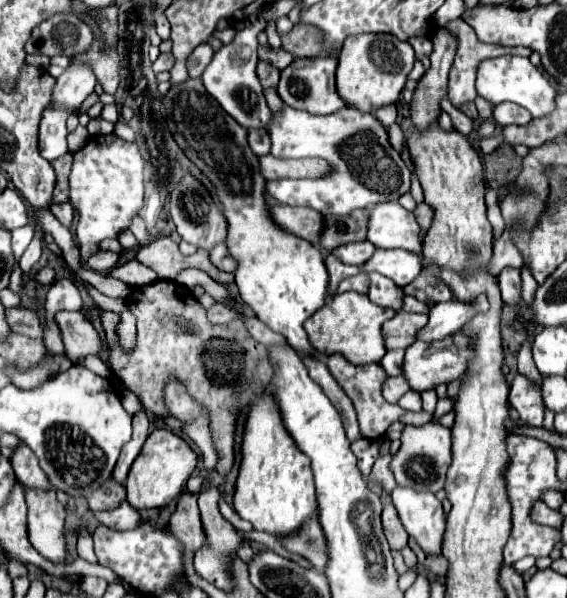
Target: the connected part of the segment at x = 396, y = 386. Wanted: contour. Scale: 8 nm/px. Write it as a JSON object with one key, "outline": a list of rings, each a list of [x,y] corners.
{"outline":[[[397,376],[397,378],[387,378],[387,382],[385,382],[385,386],[383,386],[383,396],[389,400],[389,402],[399,402],[399,398],[407,392],[409,388],[407,388],[407,382],[401,378],[401,376]]]}

